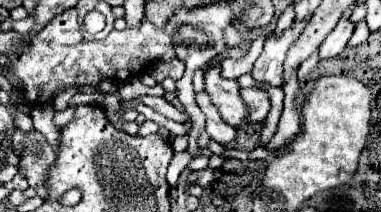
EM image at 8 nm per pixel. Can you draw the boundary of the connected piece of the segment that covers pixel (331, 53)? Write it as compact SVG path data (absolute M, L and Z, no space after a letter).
M342 16L336 24L336 28L330 32L330 36L326 36L326 40L320 46L320 60L328 60L328 58L336 58L348 44L350 36L354 32L354 24L350 22L350 18Z

